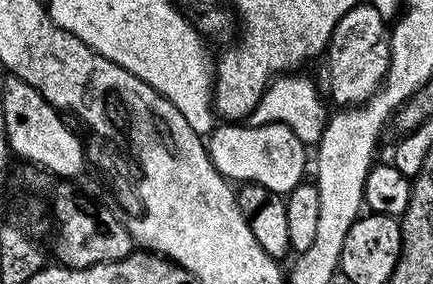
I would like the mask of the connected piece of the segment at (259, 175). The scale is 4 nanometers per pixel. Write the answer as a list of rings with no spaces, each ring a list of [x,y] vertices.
[[[241,123],[221,124],[218,124],[208,136],[207,148],[214,167],[225,176],[226,180],[235,183],[247,182],[248,184],[261,185],[282,195],[287,195],[302,182],[307,163],[307,147],[285,124],[254,125],[251,123],[247,127],[241,126],[244,125]]]

